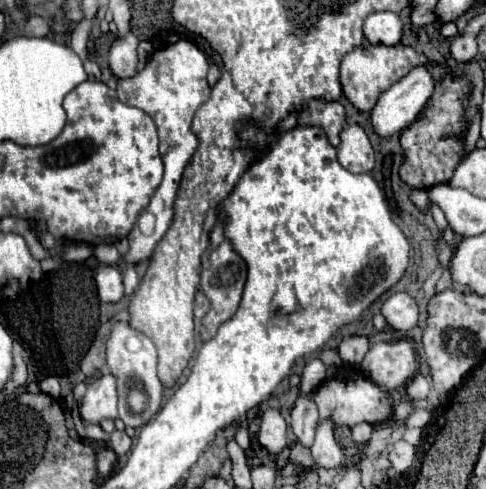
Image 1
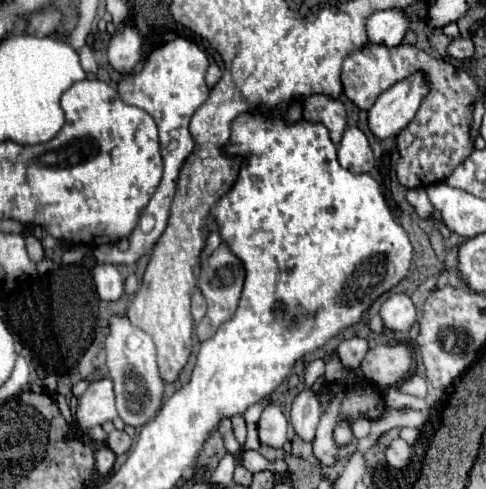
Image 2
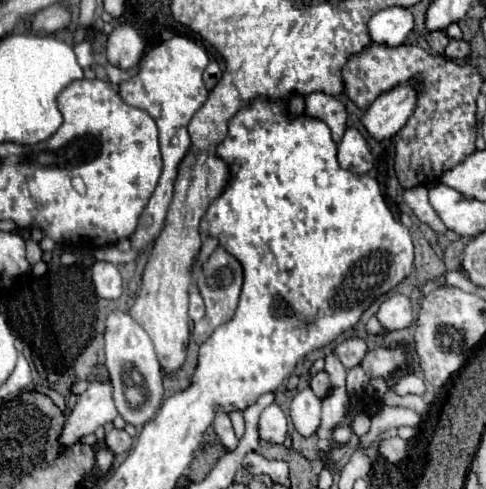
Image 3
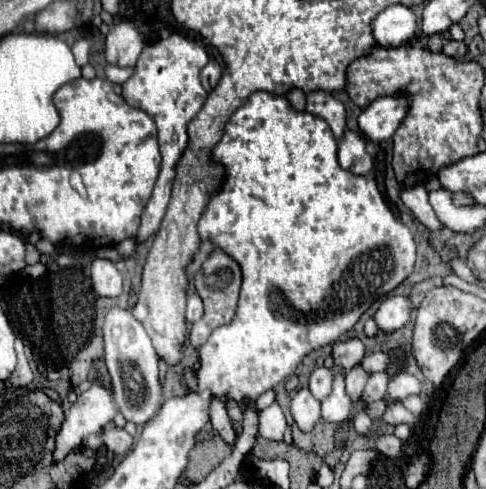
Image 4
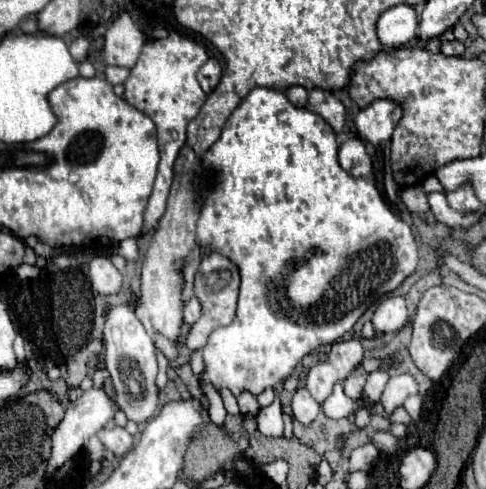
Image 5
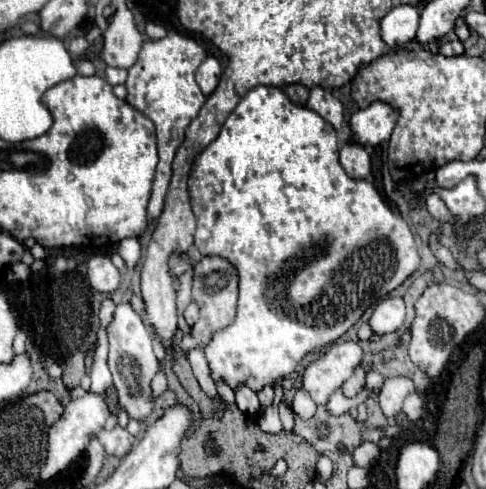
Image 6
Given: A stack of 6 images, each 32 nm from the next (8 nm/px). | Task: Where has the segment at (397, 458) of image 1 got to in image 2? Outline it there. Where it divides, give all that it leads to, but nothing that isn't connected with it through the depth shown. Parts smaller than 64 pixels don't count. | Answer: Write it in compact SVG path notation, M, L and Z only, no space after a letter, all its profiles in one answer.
M396 438L388 448L386 448L386 458L388 458L388 464L394 468L394 470L402 470L410 464L412 460L412 446L408 442L404 442L402 438Z

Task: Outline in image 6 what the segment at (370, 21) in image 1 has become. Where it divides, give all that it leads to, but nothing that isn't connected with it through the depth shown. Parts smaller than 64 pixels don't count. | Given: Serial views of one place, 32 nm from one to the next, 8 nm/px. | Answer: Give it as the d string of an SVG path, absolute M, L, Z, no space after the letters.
M396 6L380 20L380 36L386 46L396 48L412 42L418 30L418 10L414 6Z

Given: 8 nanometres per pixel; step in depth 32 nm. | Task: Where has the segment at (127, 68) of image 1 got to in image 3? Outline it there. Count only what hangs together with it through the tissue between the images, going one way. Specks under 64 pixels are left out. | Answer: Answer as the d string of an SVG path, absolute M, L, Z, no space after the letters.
M118 24L114 32L108 36L106 56L108 62L116 68L136 66L142 58L142 52L144 52L144 42L140 34L128 24Z

